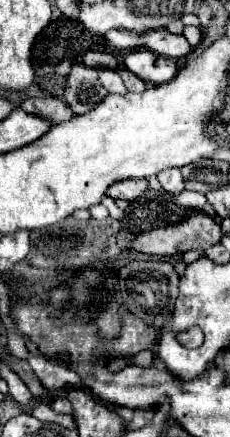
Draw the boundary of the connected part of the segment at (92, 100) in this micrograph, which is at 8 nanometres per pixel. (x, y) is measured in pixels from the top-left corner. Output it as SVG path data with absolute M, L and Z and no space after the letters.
M73 64L71 72L67 76L67 86L65 86L65 102L75 114L85 114L105 98L107 90L99 84L97 70L83 66L83 64Z

